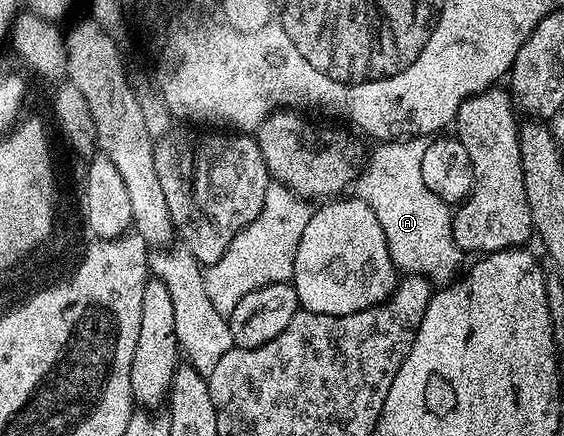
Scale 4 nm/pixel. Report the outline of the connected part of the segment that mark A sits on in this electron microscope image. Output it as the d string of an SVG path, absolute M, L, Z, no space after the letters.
M406 137L374 146L377 148L373 156L370 159L368 156L367 164L355 181L355 195L365 202L375 217L379 217L383 237L387 237L389 256L398 272L423 275L434 285L448 285L462 270L463 252L455 241L454 212L450 204L435 197L423 181L425 145L424 138Z

